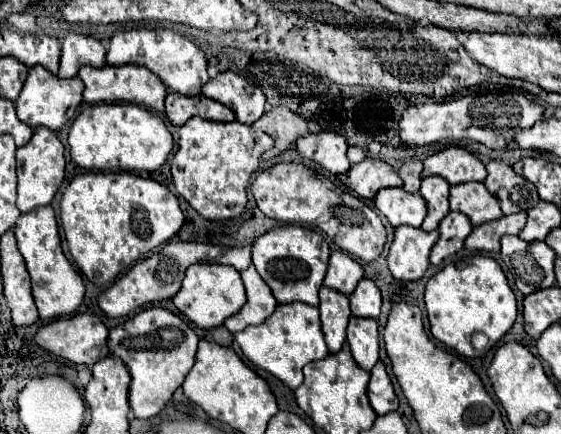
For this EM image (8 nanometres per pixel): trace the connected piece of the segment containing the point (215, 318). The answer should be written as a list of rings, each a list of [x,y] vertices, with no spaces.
[[[196,263],[188,267],[182,287],[172,297],[172,301],[178,307],[178,311],[184,313],[192,323],[196,323],[202,329],[210,329],[220,327],[230,315],[240,311],[240,307],[246,303],[246,293],[240,273],[234,267],[218,263]]]

